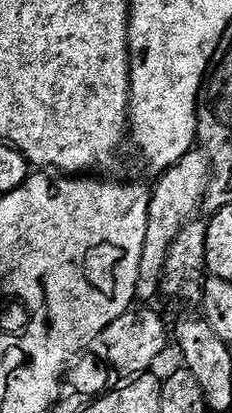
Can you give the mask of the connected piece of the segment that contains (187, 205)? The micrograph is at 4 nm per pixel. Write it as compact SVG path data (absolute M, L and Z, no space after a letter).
M193 147L187 153L177 159L167 169L159 174L156 186L151 186L148 194L148 218L146 219L146 231L142 239L142 255L138 258L138 279L136 280L135 300L140 303L148 303L152 296L160 293L160 280L162 271L166 267L166 251L170 247L173 239L180 234L180 230L193 220L196 208L200 205L200 200L205 200L208 191L208 178L210 176L210 158L199 148Z

